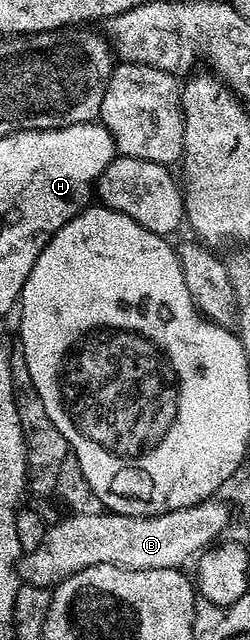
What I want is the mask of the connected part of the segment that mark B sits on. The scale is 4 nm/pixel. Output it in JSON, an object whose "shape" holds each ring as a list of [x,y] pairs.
{"shape":[[[208,500],[189,508],[155,514],[152,518],[110,512],[93,516],[71,514],[64,522],[52,525],[37,548],[20,557],[19,577],[28,586],[54,588],[69,576],[97,564],[113,564],[130,570],[173,570],[189,561],[191,554],[193,558],[208,549],[220,537],[218,534],[227,526],[227,510],[228,503]]]}

